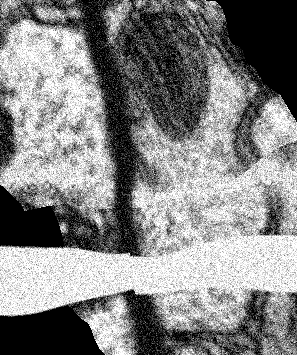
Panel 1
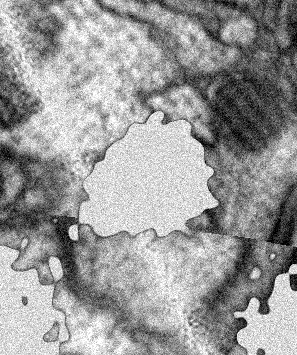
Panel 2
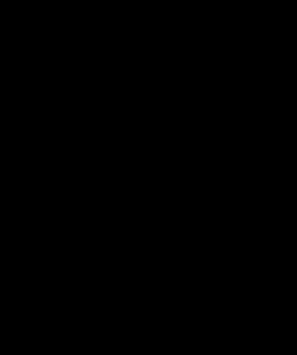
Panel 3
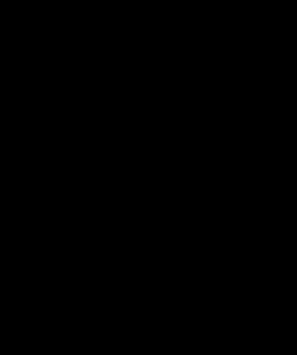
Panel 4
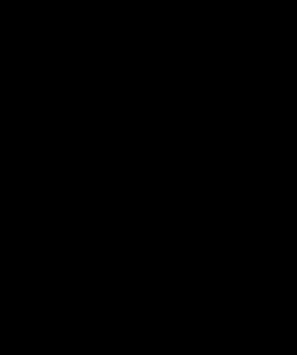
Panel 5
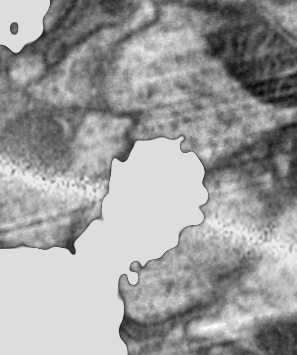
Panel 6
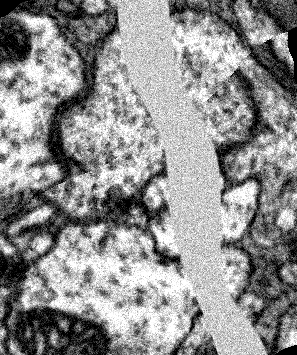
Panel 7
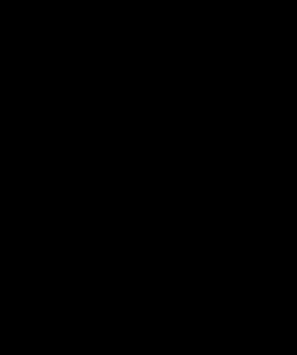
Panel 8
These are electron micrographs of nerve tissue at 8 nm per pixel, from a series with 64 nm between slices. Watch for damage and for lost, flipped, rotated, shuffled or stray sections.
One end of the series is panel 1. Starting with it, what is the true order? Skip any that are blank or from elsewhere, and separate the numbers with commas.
1, 6, 2, 7

